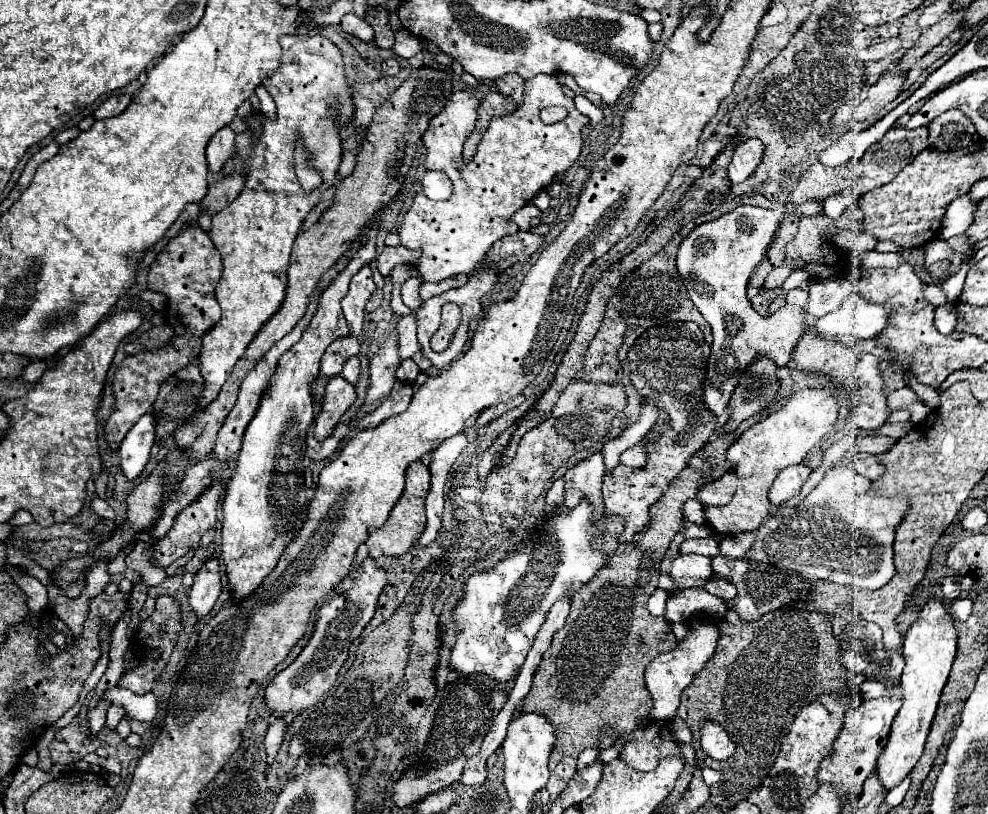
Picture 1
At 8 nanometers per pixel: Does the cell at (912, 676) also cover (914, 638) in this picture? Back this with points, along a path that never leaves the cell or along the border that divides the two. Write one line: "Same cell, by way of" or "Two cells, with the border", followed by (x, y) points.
Same cell, by way of (918, 660)

